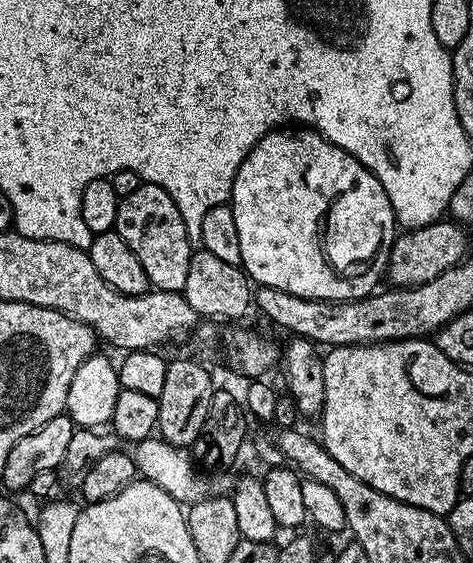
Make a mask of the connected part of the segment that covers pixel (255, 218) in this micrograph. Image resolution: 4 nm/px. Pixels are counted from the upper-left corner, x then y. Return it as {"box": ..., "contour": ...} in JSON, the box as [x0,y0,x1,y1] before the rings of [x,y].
{"box":[230,125,398,303],"contour":[[[288,125],[262,136],[258,145],[250,149],[246,161],[242,161],[234,177],[230,206],[234,213],[234,226],[238,228],[238,245],[242,245],[240,267],[253,284],[270,289],[282,289],[282,293],[294,293],[294,297],[306,297],[327,303],[346,303],[353,299],[367,299],[381,286],[385,278],[388,269],[388,254],[398,234],[396,214],[386,197],[386,189],[378,181],[378,177],[374,177],[372,171],[367,171],[353,155],[346,153],[319,131],[313,131],[311,127]]]}

